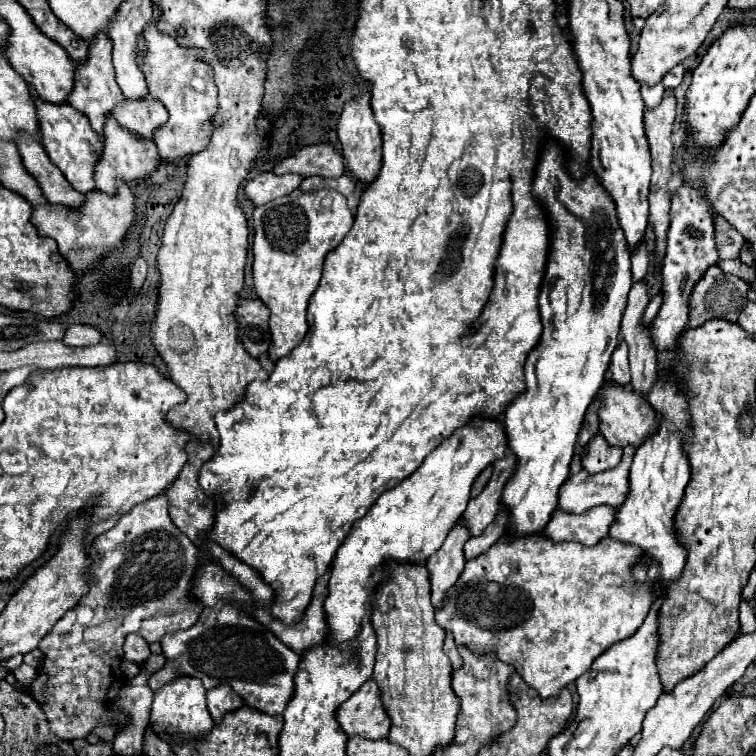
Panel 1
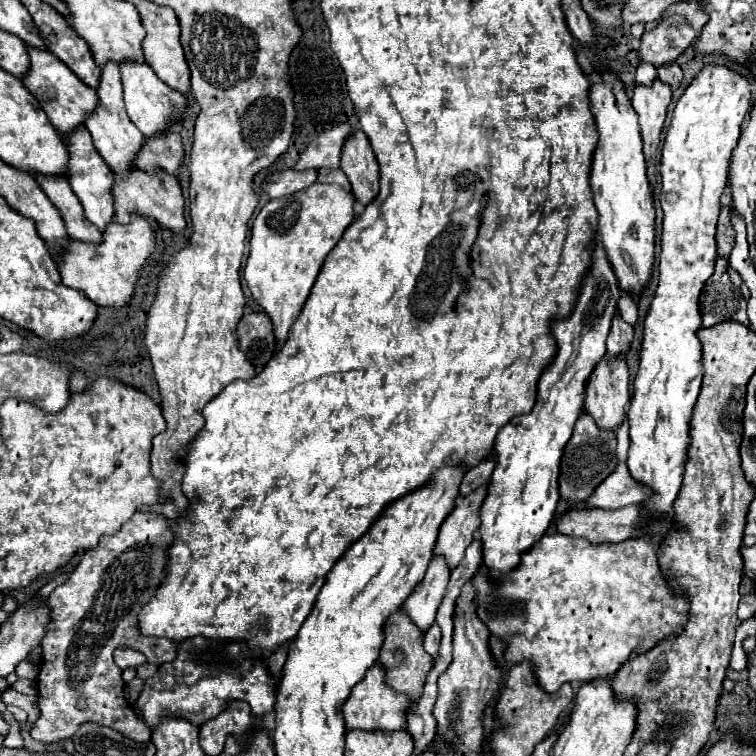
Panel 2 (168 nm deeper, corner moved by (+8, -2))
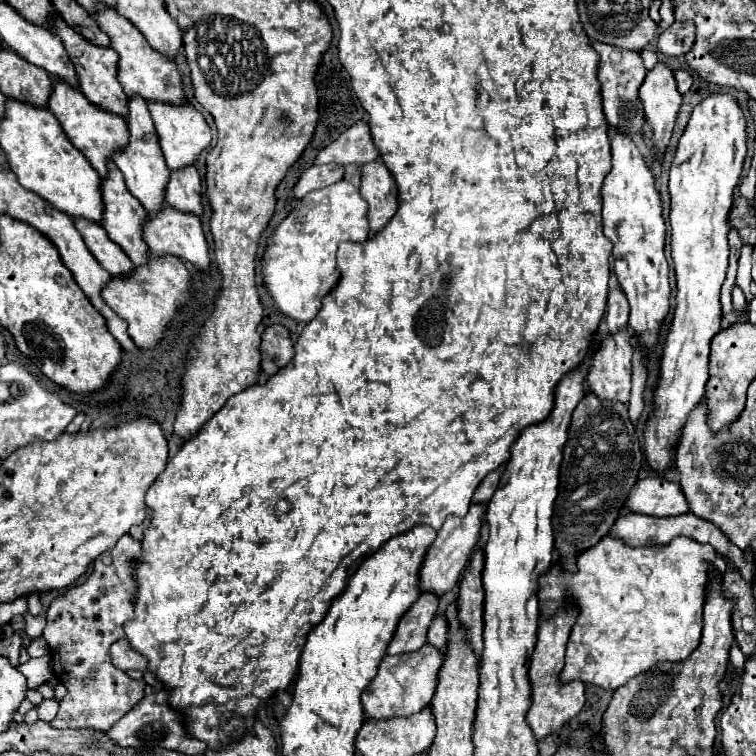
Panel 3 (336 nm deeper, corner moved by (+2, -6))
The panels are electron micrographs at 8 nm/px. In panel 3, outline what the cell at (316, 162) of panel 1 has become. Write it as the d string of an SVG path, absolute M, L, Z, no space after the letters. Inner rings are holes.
M356 122L352 128L348 128L338 140L328 144L320 154L316 156L314 164L368 164L378 160L380 152L372 142L370 126L368 122Z

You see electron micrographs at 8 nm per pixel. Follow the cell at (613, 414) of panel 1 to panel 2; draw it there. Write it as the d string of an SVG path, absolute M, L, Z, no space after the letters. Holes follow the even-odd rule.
M604 356L598 366L594 368L588 384L586 384L586 400L584 400L584 412L592 414L594 422L602 430L618 430L620 422L626 418L626 410L630 406L630 374L628 366L624 362L624 356L608 358Z

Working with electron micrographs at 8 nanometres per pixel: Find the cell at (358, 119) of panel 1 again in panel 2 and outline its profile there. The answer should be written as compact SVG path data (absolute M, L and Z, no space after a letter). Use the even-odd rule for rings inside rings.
M354 130L342 148L340 170L352 184L352 194L362 204L368 204L378 194L378 162L370 148L368 136L362 130Z

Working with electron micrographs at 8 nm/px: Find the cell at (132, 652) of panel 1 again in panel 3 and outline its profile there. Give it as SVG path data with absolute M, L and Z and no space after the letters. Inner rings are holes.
M118 640L110 646L110 660L118 670L146 670L146 658L136 654L128 640Z

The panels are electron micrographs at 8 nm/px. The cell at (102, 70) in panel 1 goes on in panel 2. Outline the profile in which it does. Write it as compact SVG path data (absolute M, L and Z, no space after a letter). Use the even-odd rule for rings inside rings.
M106 62L102 68L102 76L96 88L98 94L98 104L96 110L92 110L92 114L88 114L88 118L84 120L84 126L88 128L88 132L92 134L94 146L100 152L100 156L104 158L104 162L116 170L116 174L128 174L128 170L134 166L134 156L142 146L144 134L140 134L140 130L130 122L126 110L124 110L124 102L122 102L122 82L120 82L120 70L116 62Z

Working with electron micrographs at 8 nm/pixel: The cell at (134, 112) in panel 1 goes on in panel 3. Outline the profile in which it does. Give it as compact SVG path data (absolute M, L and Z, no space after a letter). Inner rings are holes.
M194 166L172 172L170 182L166 186L166 204L174 206L174 210L178 212L190 212L198 218L204 216L202 186Z

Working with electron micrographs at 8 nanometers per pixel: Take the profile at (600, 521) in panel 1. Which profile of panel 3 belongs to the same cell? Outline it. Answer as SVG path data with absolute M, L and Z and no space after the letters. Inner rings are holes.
M688 512L688 514L682 514L682 516L668 516L668 518L654 518L654 516L646 516L646 514L622 514L614 526L612 526L612 536L616 538L622 538L624 542L628 542L630 546L652 546L656 542L660 544L668 544L670 540L678 538L678 536L686 536L686 538L692 538L700 544L712 544L720 556L726 556L730 562L734 562L734 566L740 568L740 574L744 576L746 582L752 582L754 580L754 564L748 564L742 556L742 550L738 546L734 546L718 526L714 526L712 522L706 522L702 518L698 518L696 514Z

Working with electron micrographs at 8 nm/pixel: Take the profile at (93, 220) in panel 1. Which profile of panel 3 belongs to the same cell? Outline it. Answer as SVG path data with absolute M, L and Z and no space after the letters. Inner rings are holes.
M150 256L146 266L138 266L130 278L112 278L102 292L106 304L128 322L128 334L140 348L154 350L166 336L176 312L192 300L190 272L178 258Z

